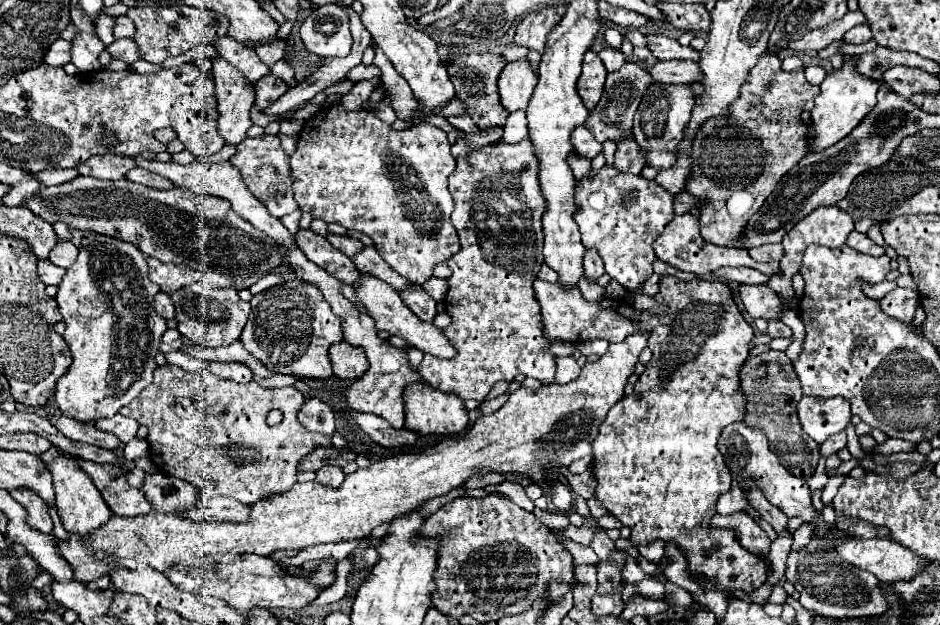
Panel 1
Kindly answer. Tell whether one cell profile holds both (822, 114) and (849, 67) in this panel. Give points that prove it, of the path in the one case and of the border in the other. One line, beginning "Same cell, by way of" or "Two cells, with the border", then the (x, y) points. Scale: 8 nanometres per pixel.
Same cell, by way of (832, 91)

